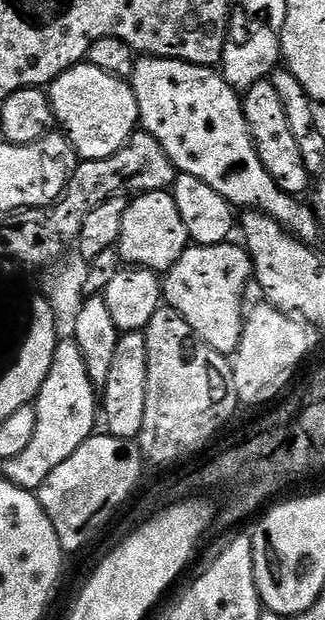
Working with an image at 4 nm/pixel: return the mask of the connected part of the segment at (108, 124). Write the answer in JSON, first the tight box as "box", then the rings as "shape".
{"box":[49,62,139,161],"shape":[[[86,62],[74,64],[49,85],[55,123],[80,161],[109,158],[130,141],[139,124],[139,107],[127,80],[118,80]]]}

